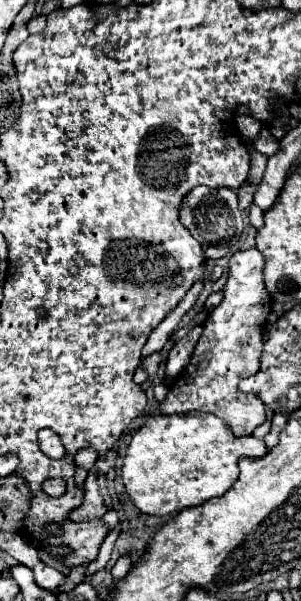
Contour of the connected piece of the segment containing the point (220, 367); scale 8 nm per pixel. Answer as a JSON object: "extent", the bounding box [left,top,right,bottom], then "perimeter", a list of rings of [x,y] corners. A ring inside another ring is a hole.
{"extent":[161,246,271,436],"perimeter":[[[255,246],[235,252],[229,258],[228,265],[229,276],[223,289],[223,300],[217,308],[213,308],[209,312],[193,356],[191,356],[189,364],[185,366],[185,370],[177,376],[177,382],[183,382],[183,384],[171,384],[169,386],[169,394],[167,394],[167,400],[163,400],[163,404],[161,404],[161,412],[163,414],[211,412],[211,414],[223,418],[235,436],[247,436],[247,434],[253,434],[253,430],[259,424],[263,424],[265,406],[257,396],[239,392],[237,384],[239,384],[239,380],[243,380],[243,378],[247,378],[259,370],[259,356],[261,356],[261,348],[263,348],[263,328],[267,326],[267,316],[271,312],[271,296],[269,296],[265,282],[263,282],[265,260],[263,260],[263,254]]]}

